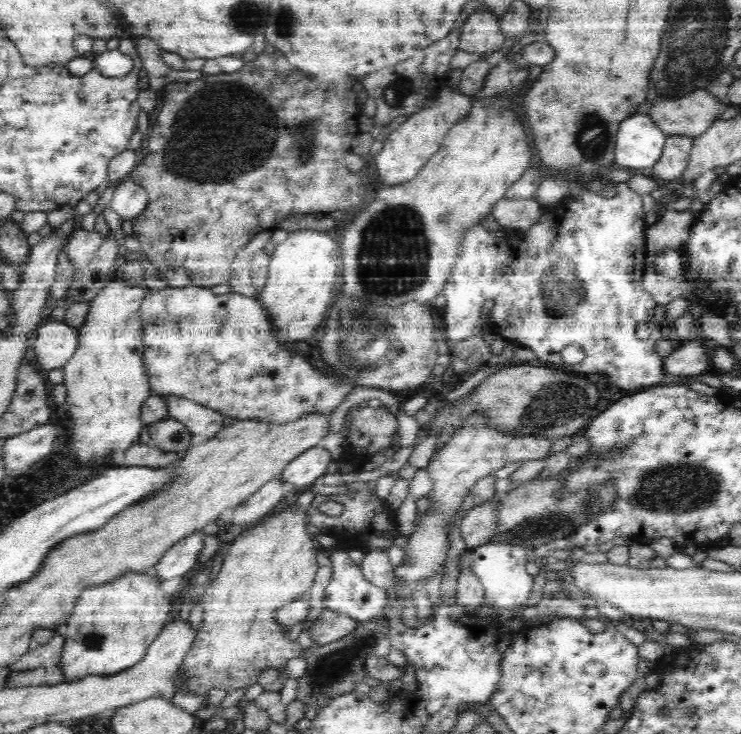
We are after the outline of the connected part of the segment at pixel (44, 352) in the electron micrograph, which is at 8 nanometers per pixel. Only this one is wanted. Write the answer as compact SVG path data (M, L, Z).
M46 319L38 329L38 338L34 338L36 364L44 368L44 373L52 368L63 368L72 358L77 347L77 328L68 326L63 321Z

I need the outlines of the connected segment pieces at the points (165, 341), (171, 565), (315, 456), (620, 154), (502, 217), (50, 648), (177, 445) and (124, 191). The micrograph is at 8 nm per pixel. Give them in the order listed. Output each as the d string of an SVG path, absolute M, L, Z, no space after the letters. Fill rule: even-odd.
M185 286L152 289L147 292L141 304L143 326L144 363L151 386L152 396L178 395L194 399L216 409L225 417L256 418L272 425L295 421L304 414L332 414L338 405L351 393L351 386L332 380L329 374L320 374L312 366L309 356L294 356L276 340L272 325L264 318L260 302L255 297L237 292L212 293L210 287Z
M196 531L171 546L155 565L156 576L166 581L186 575L195 566L198 554L204 548L202 538L204 531Z
M316 445L302 451L294 460L291 460L279 477L282 481L292 484L295 489L310 486L326 472L328 464L332 461L332 453Z
M634 114L620 122L615 146L615 167L649 172L660 160L666 136L649 114Z
M504 198L491 208L491 215L505 228L528 230L530 226L534 226L540 220L542 211L539 210L536 202L527 198Z
M62 629L54 630L52 633L53 638L47 644L34 646L26 654L22 654L20 660L10 666L11 670L25 671L37 667L46 668L58 665L60 652L65 644L65 636Z
M168 417L147 425L152 446L166 451L185 452L190 447L192 434L178 420Z
M130 176L118 182L111 200L111 209L116 211L122 219L132 220L139 215L147 205L148 195L146 189Z

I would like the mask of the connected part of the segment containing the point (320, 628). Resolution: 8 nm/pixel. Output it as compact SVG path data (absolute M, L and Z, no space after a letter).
M325 610L310 626L310 639L318 646L326 645L351 634L359 625L348 615Z

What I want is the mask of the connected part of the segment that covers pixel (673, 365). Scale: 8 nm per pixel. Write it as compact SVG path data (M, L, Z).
M693 338L688 344L673 350L667 356L663 356L662 362L664 374L669 377L692 377L705 374L712 360L704 349L704 343Z

